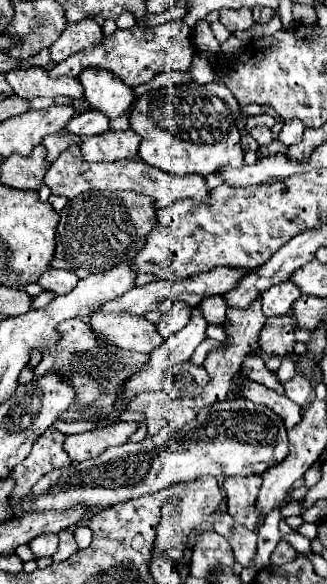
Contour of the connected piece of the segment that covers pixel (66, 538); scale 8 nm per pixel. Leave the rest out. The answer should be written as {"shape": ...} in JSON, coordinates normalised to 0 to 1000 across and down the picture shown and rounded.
{"shape":[[[211,906],[187,909],[187,913],[180,913],[180,940],[174,940],[174,945],[162,950],[162,961],[199,961],[217,947],[229,947],[229,940],[235,940],[235,930],[229,930],[229,923],[223,923],[223,913],[217,913]]]}

